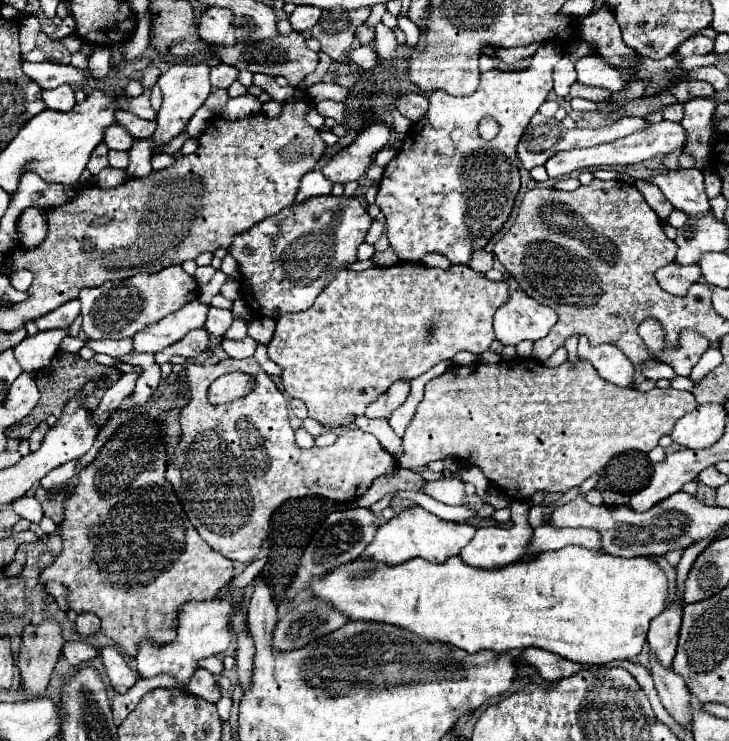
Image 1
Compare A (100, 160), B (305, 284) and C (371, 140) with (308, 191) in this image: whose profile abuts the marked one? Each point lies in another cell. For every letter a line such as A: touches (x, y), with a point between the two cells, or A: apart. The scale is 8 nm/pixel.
A: apart
B: touches (311, 198)
C: touches (326, 177)

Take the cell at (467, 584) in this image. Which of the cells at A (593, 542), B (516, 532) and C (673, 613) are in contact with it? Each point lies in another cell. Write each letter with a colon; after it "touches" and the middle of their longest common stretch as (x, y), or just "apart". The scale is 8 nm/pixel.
A: touches (567, 546)
B: touches (490, 569)
C: touches (651, 620)

